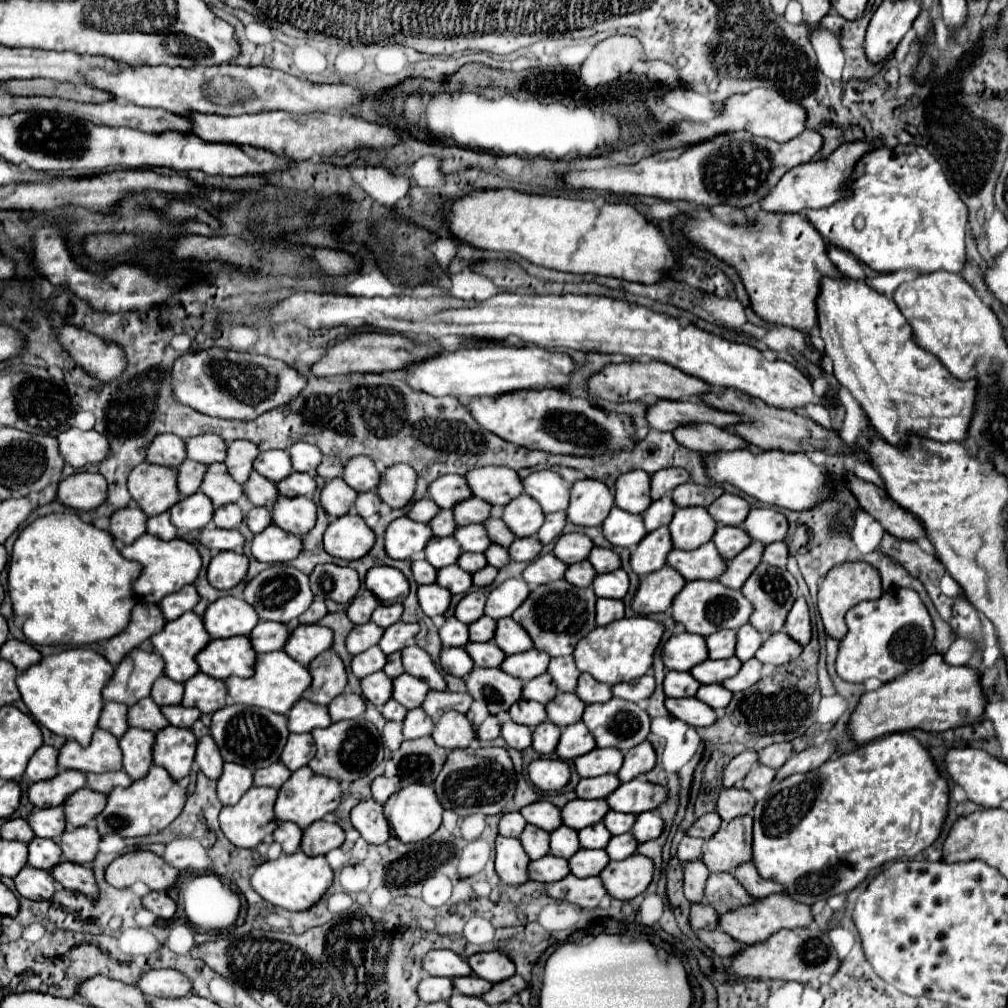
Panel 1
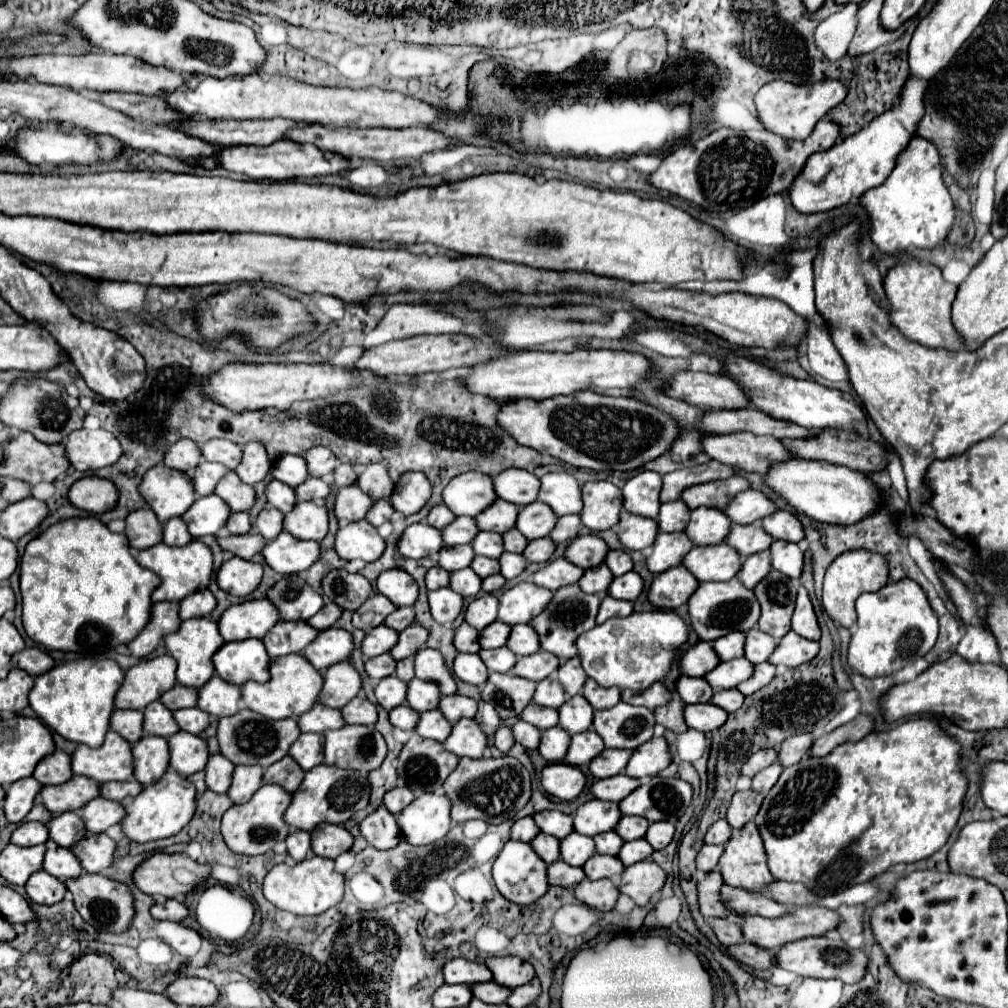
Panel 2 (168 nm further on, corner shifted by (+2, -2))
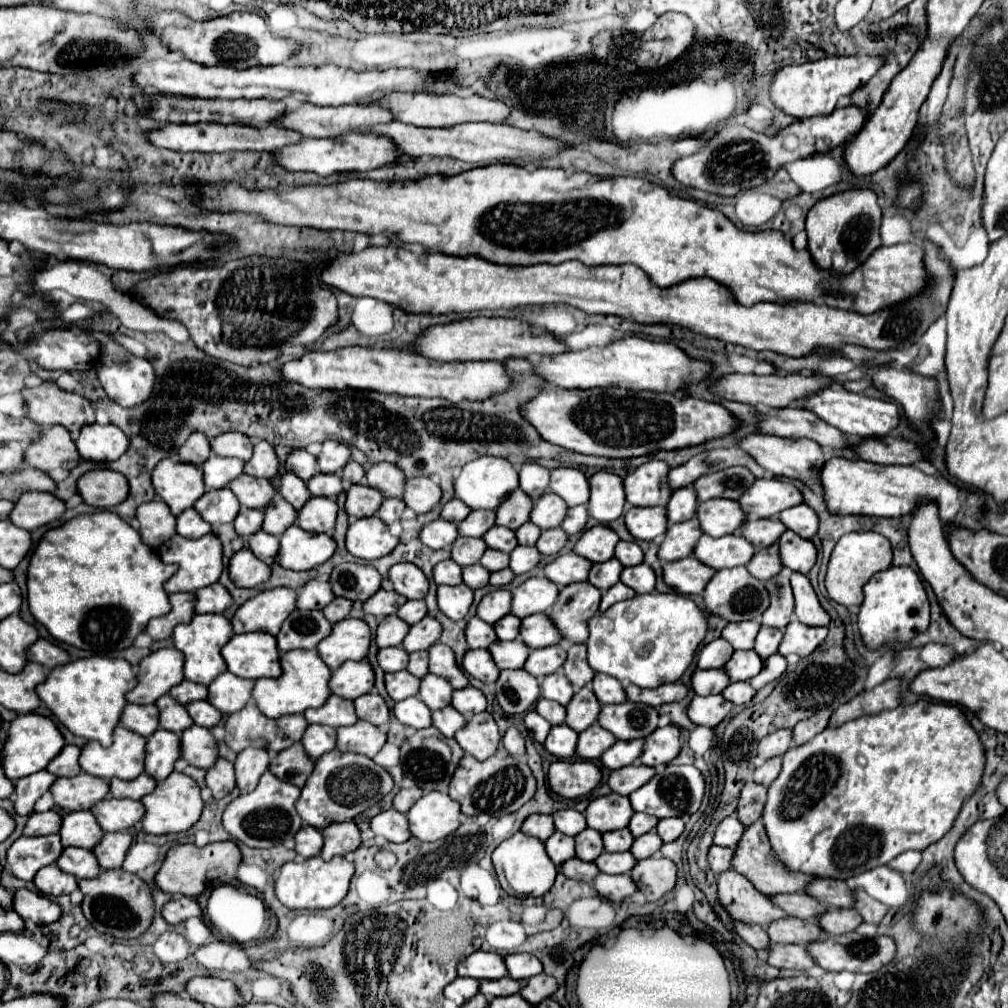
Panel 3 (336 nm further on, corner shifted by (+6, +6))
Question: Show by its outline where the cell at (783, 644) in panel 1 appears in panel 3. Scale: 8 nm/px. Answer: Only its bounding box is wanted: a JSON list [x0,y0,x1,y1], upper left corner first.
[779,620,827,656]

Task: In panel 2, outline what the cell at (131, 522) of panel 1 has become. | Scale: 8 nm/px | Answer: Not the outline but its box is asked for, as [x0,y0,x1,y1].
[125,508,163,550]

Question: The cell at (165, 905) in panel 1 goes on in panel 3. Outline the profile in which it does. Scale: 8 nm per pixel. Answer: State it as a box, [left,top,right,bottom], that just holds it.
[161,898,201,924]

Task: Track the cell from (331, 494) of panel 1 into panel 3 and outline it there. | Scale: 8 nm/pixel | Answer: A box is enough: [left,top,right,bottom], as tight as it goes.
[345,484,383,518]

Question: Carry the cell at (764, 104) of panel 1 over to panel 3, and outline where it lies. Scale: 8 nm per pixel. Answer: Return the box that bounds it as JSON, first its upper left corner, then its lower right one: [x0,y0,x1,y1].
[769,56,883,120]

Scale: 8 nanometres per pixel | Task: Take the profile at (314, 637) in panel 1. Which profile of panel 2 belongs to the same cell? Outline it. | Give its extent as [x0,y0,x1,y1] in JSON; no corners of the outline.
[303,628,355,674]

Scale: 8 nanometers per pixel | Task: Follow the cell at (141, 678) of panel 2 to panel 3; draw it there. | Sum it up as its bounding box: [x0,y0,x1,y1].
[127,648,183,704]

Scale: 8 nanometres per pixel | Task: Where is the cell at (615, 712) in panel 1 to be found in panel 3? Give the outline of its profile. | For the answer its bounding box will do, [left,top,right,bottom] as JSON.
[597,702,657,740]

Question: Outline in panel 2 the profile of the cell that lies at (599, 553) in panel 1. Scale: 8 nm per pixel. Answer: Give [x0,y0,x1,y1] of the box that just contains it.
[605,550,633,576]

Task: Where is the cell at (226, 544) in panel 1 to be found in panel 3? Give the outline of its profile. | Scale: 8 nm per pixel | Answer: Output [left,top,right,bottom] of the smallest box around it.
[247,530,279,564]

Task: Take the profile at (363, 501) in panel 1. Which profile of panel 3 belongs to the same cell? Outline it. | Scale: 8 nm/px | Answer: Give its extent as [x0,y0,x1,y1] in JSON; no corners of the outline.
[377,498,405,524]

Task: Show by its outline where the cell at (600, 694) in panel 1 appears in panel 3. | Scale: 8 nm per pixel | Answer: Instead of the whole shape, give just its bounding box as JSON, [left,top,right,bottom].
[591,674,625,704]

